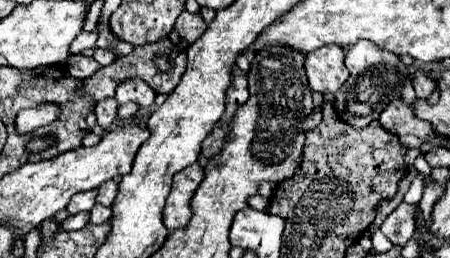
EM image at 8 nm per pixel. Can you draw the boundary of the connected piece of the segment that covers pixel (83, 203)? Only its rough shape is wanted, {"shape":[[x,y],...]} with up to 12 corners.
{"shape":[[97,189],[71,197],[67,209],[71,215],[91,211]]}

